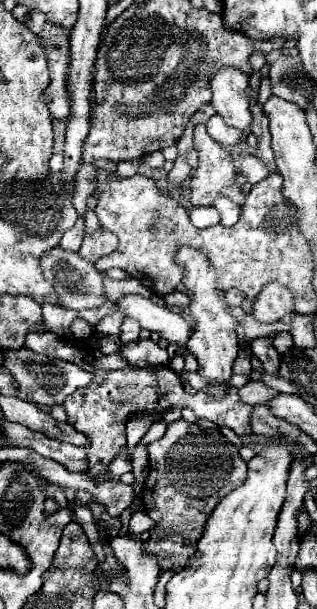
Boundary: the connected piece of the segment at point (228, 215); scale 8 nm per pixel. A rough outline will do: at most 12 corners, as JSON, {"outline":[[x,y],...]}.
{"outline":[[226,197],[216,199],[214,207],[224,227],[232,227],[240,217],[240,207]]}

